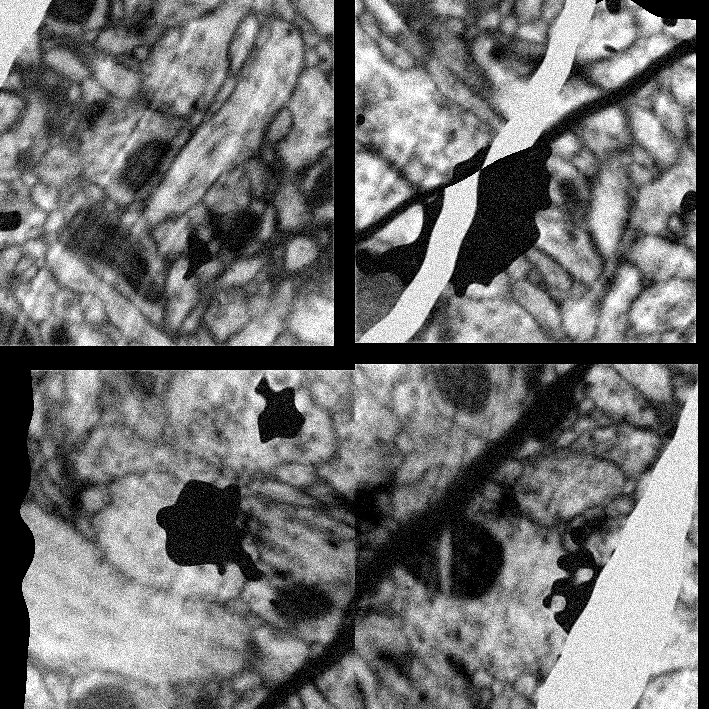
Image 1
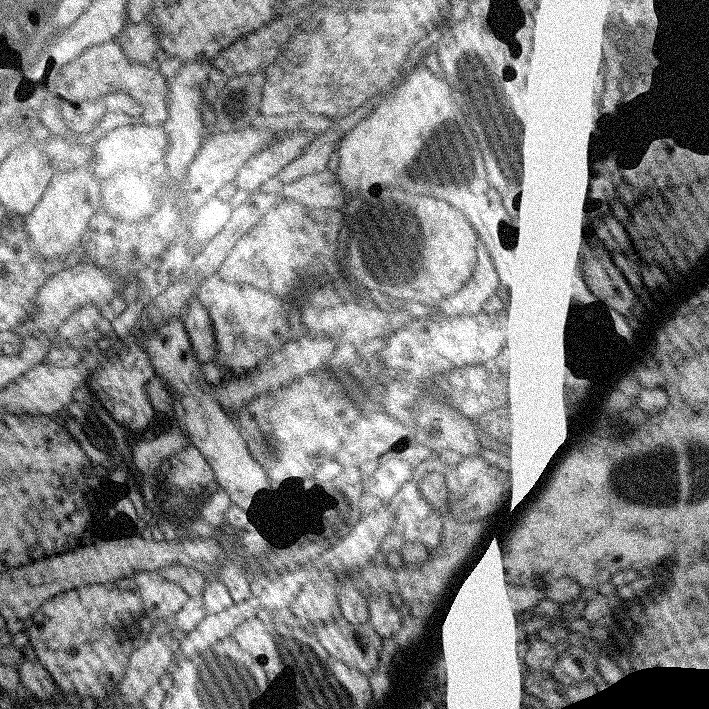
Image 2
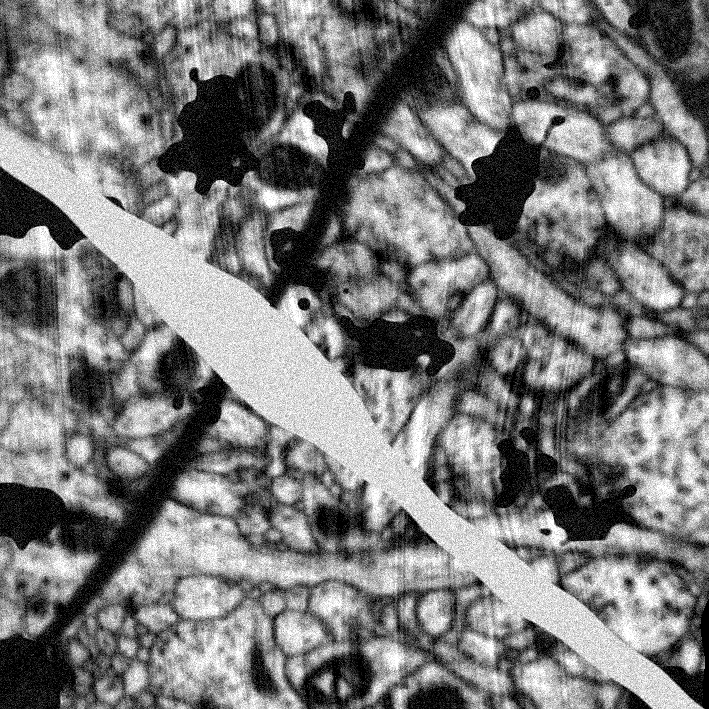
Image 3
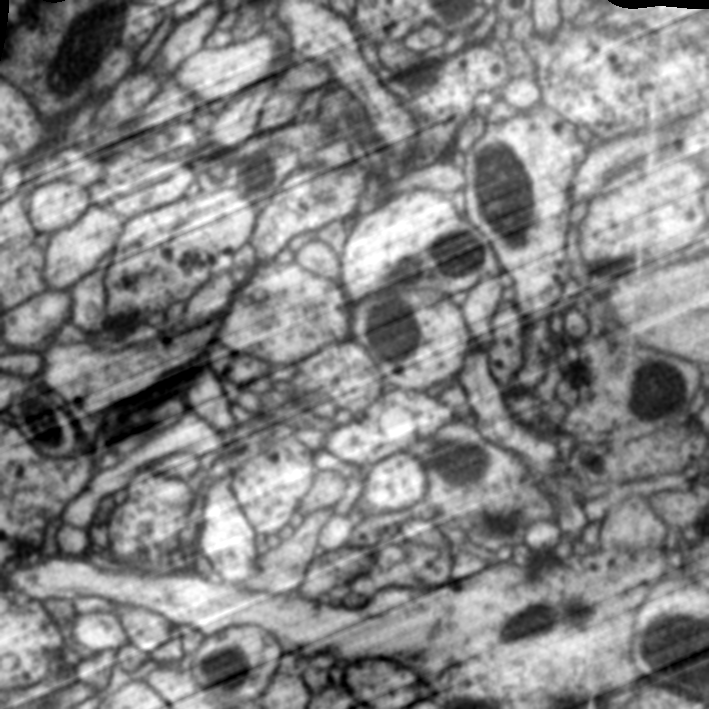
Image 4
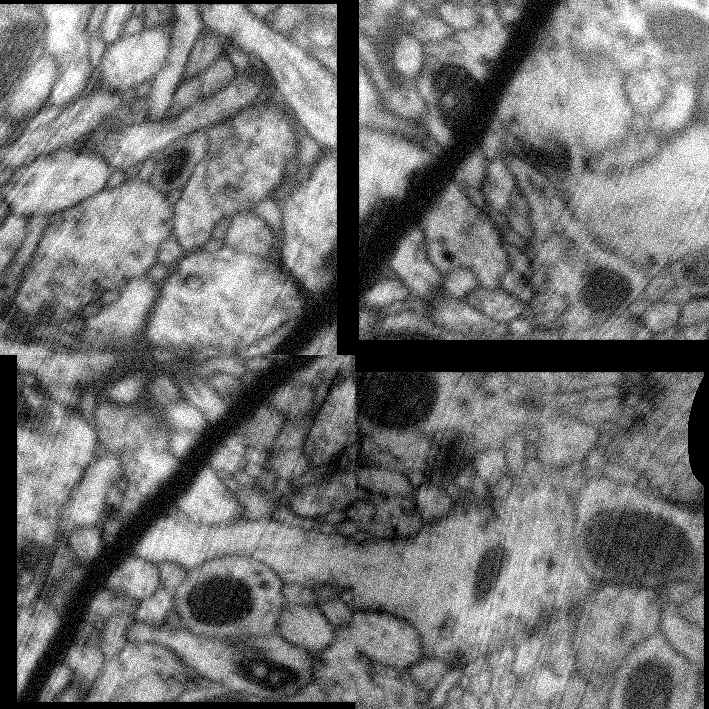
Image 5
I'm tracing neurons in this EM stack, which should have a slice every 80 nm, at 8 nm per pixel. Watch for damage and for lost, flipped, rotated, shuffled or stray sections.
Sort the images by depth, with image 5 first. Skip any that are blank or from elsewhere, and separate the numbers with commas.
5, 4, 3, 2, 1

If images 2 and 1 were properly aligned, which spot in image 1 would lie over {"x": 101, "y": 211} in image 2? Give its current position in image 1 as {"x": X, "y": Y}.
{"x": 691, "y": 318}

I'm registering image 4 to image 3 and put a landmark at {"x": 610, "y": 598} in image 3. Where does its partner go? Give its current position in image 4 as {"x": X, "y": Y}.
{"x": 24, "y": 641}

